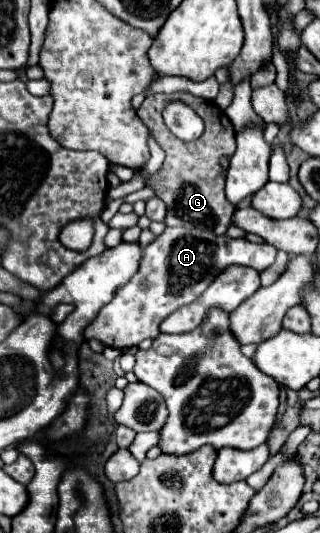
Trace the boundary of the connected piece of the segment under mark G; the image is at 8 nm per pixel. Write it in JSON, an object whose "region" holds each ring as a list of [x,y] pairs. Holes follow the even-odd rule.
{"region":[[[189,92],[147,96],[145,102],[143,102],[143,106],[137,110],[137,114],[139,114],[141,120],[149,126],[153,140],[155,140],[155,142],[165,150],[165,154],[167,154],[163,166],[161,166],[155,174],[151,174],[151,176],[147,178],[147,182],[145,182],[145,184],[147,184],[149,188],[153,188],[155,194],[167,204],[165,224],[167,224],[167,226],[179,226],[179,224],[183,224],[185,228],[195,226],[195,228],[205,228],[205,230],[209,230],[209,232],[213,232],[213,234],[225,234],[225,230],[227,230],[229,224],[231,224],[231,212],[235,212],[235,206],[225,198],[225,172],[223,172],[223,168],[221,168],[221,158],[231,158],[233,152],[235,152],[235,128],[233,128],[231,120],[225,116],[225,112],[223,112],[217,104],[213,104],[213,102],[209,102],[209,100],[203,100],[203,98],[197,98],[197,96],[189,94]],[[173,100],[181,100],[183,104],[191,106],[191,108],[203,118],[203,122],[205,122],[205,132],[203,132],[197,140],[193,140],[193,142],[183,142],[183,140],[175,138],[175,136],[165,128],[165,122],[163,122],[163,116],[161,116],[161,114],[163,114],[165,106],[167,106],[169,102],[173,102]]]}

